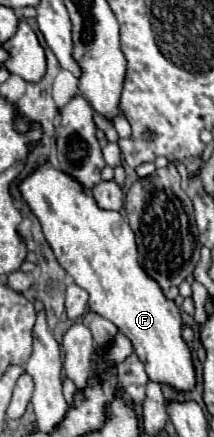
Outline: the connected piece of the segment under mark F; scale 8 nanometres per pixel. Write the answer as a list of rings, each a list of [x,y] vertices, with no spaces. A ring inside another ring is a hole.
[[[49,161],[19,183],[19,193],[39,219],[59,265],[89,293],[89,309],[115,323],[133,343],[133,351],[143,361],[149,381],[169,385],[175,391],[193,391],[197,375],[191,349],[181,337],[181,311],[141,267],[135,235],[127,219],[119,211],[101,209],[75,177],[55,169]]]

